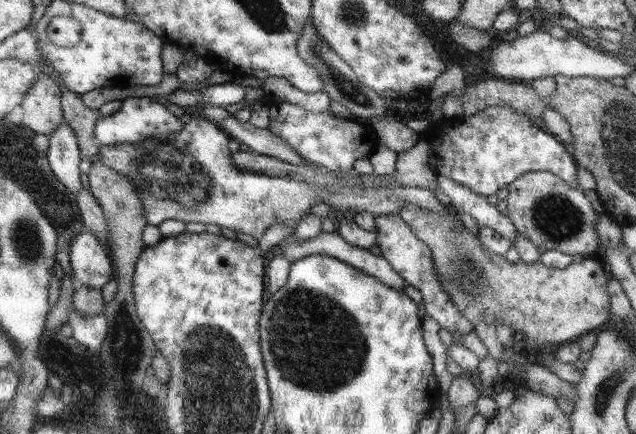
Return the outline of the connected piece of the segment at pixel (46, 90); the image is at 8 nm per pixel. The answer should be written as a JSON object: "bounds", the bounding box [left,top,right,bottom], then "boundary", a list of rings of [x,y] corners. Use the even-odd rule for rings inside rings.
{"bounds":[20,72,63,137],"boundary":[[[39,72],[39,79],[21,104],[24,113],[20,125],[34,134],[49,137],[63,123],[63,93],[60,84],[49,75]]]}

